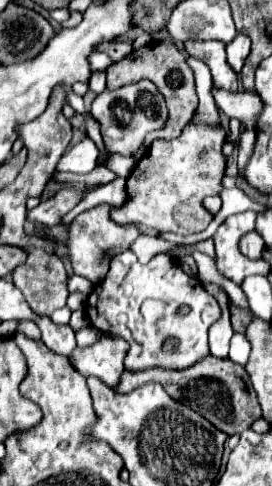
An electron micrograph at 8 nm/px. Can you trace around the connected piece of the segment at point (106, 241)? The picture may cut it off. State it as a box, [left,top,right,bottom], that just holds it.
[65,204,141,286]

